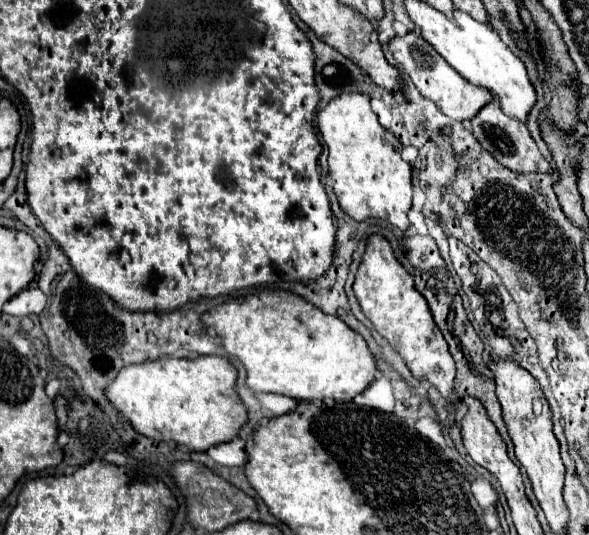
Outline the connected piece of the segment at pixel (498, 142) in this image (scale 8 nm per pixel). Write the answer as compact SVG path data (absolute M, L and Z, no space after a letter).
M494 98L492 102L488 102L484 108L480 108L480 112L470 120L472 124L472 134L474 138L504 166L508 166L514 172L548 172L550 164L548 160L542 156L542 152L538 150L536 142L532 140L526 124L522 124L520 120L514 120L510 116L504 116L504 112L500 110L498 100Z

